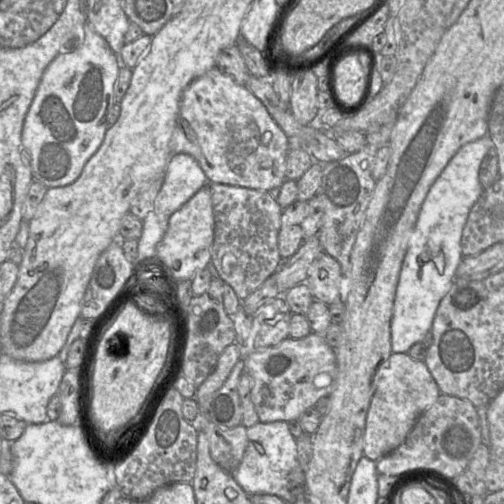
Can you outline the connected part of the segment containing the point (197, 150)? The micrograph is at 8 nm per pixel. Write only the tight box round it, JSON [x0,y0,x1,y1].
[170,67,288,191]

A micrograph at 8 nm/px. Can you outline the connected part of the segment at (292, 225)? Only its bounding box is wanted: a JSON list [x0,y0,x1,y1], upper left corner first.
[278,200,308,260]

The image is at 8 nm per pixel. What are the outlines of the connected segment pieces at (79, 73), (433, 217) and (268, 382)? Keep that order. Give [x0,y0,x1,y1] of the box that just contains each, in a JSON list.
[[22,21,121,188],[391,135,494,353],[243,332,337,423]]

